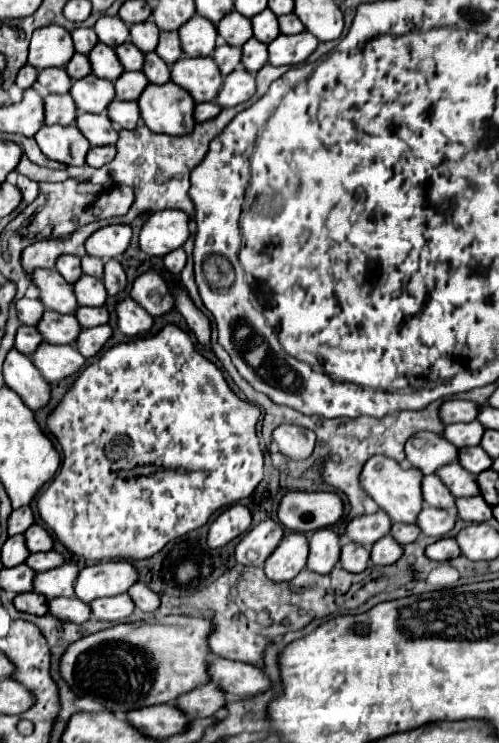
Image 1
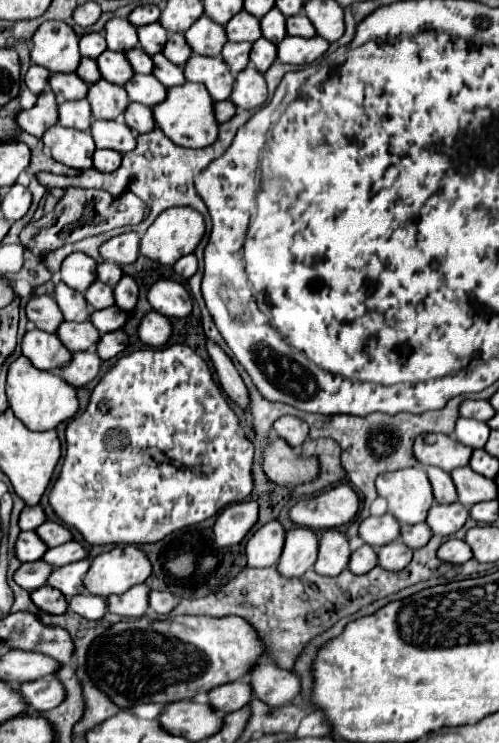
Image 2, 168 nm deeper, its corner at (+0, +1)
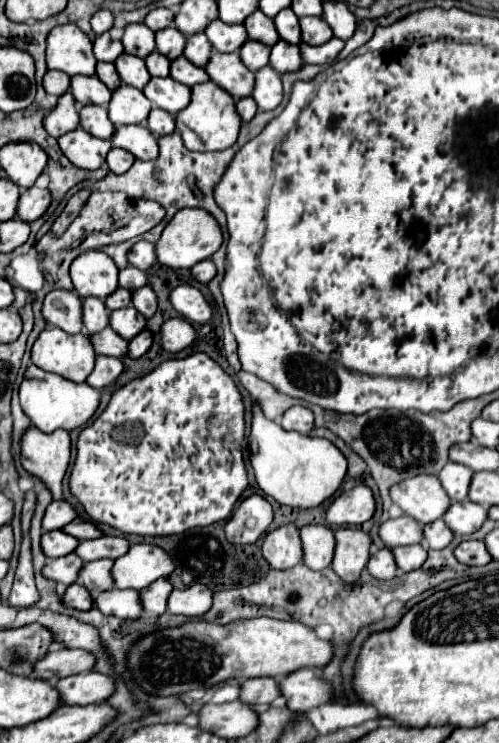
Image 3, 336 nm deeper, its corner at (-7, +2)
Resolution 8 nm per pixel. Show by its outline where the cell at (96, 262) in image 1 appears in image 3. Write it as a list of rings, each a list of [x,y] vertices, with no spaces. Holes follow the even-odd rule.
[[[128,266],[128,268],[120,270],[120,286],[122,286],[122,288],[134,292],[134,290],[138,290],[140,286],[146,286],[146,284],[148,284],[146,272],[136,270],[134,266]]]

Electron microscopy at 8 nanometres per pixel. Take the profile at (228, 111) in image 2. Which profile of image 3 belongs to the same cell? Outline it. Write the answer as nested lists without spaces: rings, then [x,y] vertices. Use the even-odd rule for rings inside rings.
[[[248,96],[248,98],[240,98],[240,100],[236,102],[236,108],[238,108],[238,114],[242,116],[244,122],[252,120],[254,114],[258,112],[258,106],[256,106],[256,102],[252,102],[250,96]]]

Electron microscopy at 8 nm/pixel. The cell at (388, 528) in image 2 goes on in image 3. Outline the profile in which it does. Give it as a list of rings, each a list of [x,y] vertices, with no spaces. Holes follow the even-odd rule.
[[[400,516],[380,526],[380,538],[384,540],[388,548],[406,546],[406,544],[422,544],[424,542],[422,524],[410,516]]]

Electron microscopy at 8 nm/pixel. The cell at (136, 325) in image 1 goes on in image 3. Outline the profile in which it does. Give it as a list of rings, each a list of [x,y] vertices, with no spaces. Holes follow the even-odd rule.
[[[172,318],[162,326],[162,346],[168,352],[182,352],[196,340],[196,330],[184,318]]]

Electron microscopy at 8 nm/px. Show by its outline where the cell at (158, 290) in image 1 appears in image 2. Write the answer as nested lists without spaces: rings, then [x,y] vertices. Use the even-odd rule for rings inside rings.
[[[159,279],[147,293],[151,307],[165,317],[187,317],[191,313],[191,297],[187,289],[171,279]]]

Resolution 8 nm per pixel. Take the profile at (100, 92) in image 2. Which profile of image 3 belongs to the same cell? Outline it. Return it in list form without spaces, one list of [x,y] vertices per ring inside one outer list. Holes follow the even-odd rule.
[[[122,84],[118,90],[114,90],[108,110],[110,110],[108,112],[110,120],[116,126],[142,124],[142,122],[146,122],[150,110],[152,110],[152,102],[148,102],[148,98],[144,98],[142,90]]]

